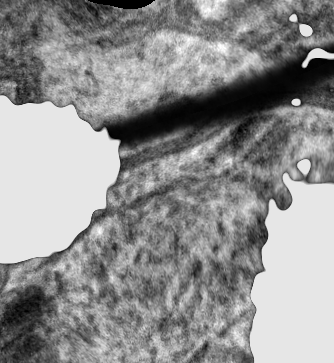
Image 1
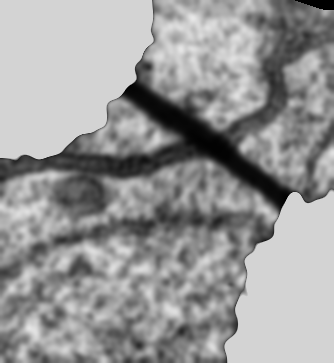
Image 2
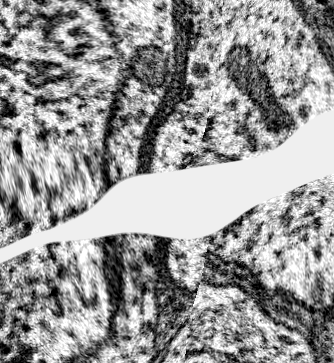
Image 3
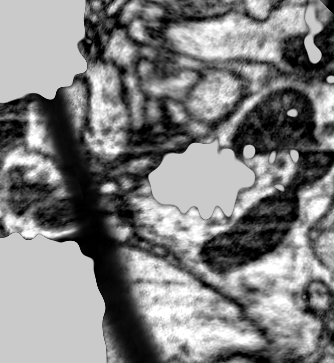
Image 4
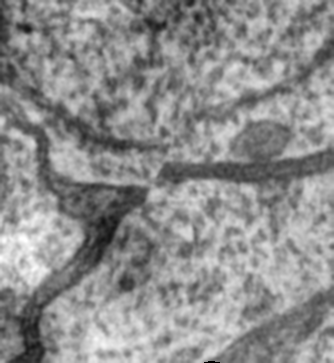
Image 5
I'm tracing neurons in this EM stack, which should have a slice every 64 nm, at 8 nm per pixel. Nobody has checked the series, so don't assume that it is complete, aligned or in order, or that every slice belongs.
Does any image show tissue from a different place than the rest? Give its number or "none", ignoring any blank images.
4

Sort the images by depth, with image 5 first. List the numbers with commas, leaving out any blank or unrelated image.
5, 2, 1, 3

